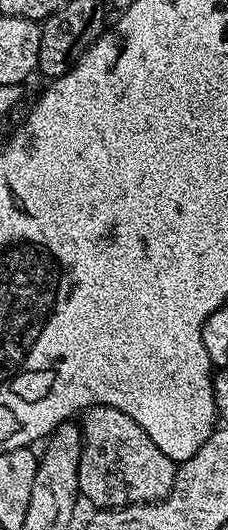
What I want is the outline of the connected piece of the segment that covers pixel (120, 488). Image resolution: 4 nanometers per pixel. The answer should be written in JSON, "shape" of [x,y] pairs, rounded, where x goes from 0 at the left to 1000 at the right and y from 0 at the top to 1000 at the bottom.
{"shape":[[[399,768],[351,785],[355,860],[346,862],[346,928],[373,934],[425,960],[570,957],[579,949],[689,949],[750,930],[776,898],[781,875],[557,779],[522,779],[500,768]]]}

